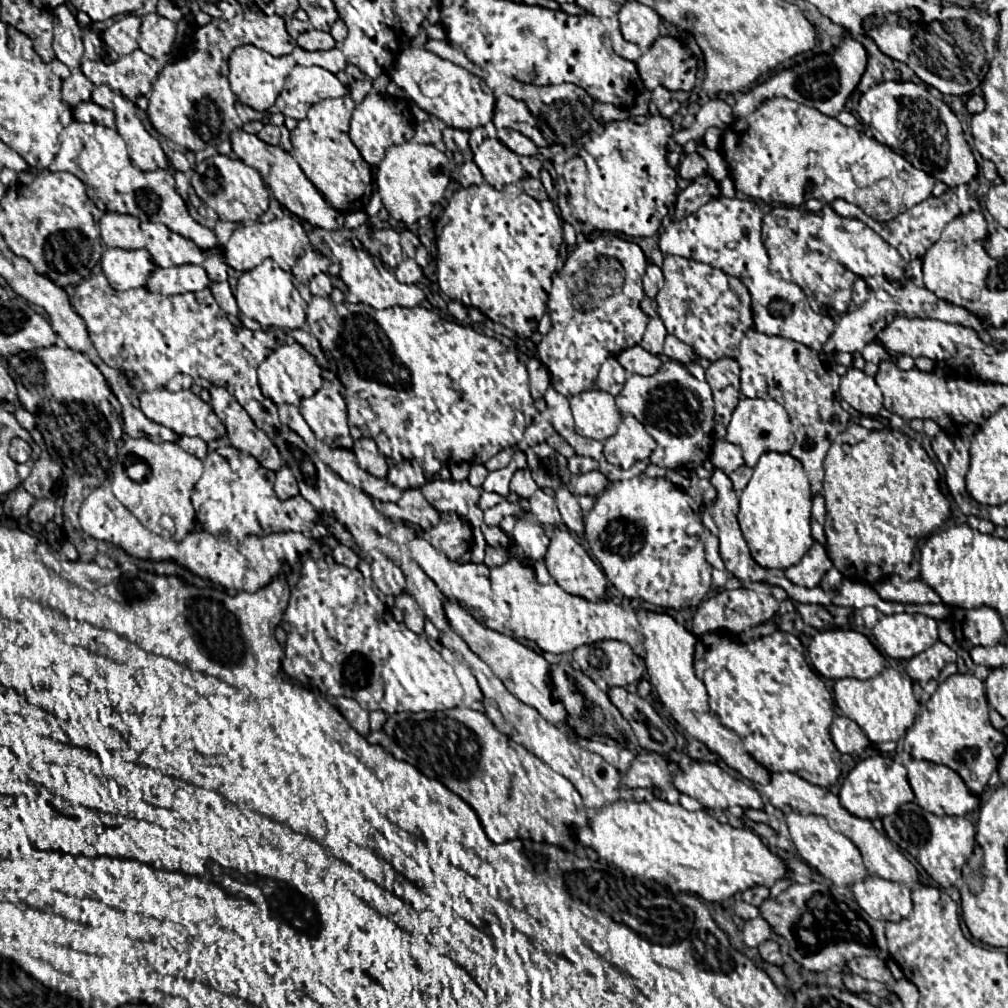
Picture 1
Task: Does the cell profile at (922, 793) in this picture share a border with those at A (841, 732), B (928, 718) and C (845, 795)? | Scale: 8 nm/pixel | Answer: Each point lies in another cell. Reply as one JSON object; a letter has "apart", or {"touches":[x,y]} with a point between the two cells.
{"A":"apart","B":{"touches":[952,769]},"C":{"touches":[908,780]}}

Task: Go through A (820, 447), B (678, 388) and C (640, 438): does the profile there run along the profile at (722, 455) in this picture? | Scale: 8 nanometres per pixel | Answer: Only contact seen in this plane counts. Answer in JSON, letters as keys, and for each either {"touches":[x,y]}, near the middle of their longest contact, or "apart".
{"A":"apart","B":{"touches":[711,449]},"C":"apart"}

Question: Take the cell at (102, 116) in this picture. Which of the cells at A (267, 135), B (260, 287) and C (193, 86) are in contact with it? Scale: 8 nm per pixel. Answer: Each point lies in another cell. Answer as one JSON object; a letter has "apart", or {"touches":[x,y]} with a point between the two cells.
{"A":"apart","B":"apart","C":"apart"}

